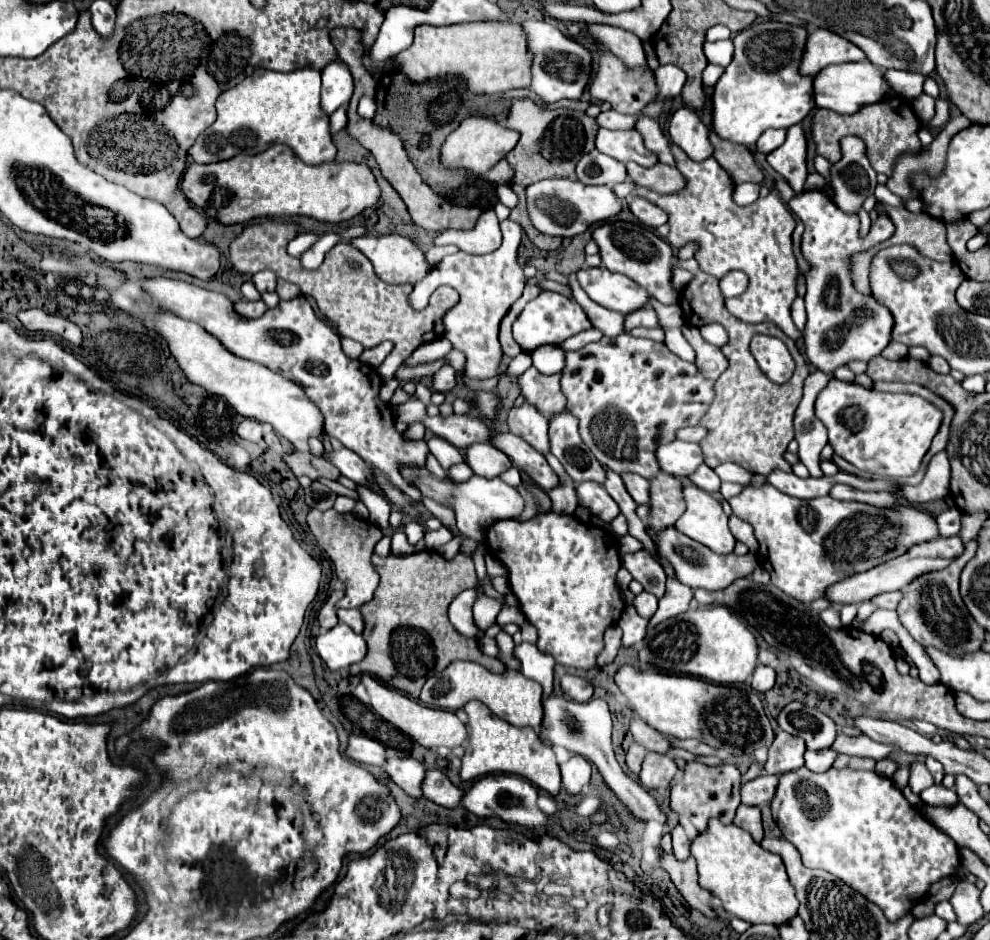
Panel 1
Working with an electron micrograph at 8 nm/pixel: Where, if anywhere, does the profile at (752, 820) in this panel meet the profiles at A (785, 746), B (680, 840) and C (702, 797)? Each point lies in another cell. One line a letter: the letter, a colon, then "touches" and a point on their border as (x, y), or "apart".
A: apart
B: apart
C: touches (735, 812)

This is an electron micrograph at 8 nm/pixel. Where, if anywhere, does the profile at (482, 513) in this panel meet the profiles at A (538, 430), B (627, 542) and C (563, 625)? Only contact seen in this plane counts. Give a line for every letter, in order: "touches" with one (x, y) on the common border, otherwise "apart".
A: apart
B: apart
C: touches (494, 523)

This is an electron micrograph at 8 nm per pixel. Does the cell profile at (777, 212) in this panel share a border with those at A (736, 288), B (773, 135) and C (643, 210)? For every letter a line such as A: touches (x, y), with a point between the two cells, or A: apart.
A: touches (748, 283)
B: apart
C: touches (654, 204)

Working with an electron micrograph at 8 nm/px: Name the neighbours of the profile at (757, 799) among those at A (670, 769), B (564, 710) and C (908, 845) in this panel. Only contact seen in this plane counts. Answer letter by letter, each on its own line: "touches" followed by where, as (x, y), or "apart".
A: apart
B: apart
C: touches (774, 791)

